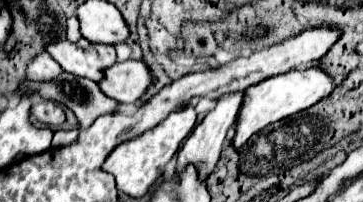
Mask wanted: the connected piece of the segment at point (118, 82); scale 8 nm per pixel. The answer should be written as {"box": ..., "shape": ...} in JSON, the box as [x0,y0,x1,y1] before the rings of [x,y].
{"box":[99,61,151,103],"shape":[[[143,61],[115,63],[105,71],[105,79],[99,81],[101,91],[117,103],[135,103],[151,83],[151,73]]]}

